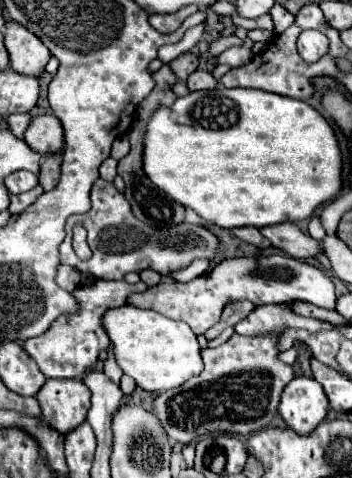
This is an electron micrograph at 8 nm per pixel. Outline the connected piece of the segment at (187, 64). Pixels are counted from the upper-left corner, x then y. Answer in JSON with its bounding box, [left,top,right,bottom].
[168,53,198,83]

